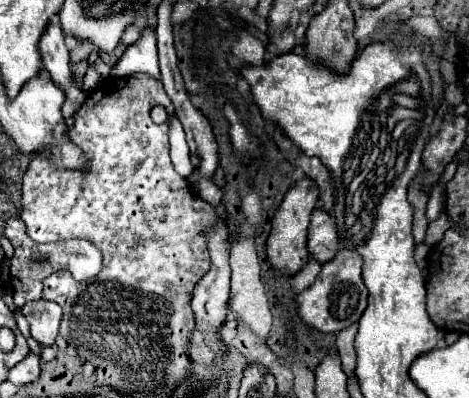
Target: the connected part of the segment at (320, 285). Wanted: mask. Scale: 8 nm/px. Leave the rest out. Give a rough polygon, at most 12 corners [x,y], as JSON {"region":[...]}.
{"region":[[340,250],[296,296],[302,322],[340,332],[366,310],[358,252]]}

